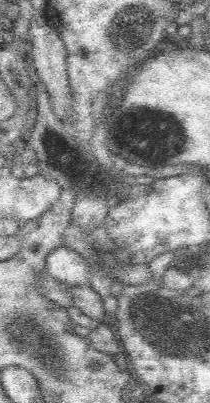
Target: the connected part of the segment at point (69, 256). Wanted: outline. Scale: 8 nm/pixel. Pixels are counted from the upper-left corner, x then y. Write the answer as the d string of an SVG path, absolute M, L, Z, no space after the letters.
M65 246L55 248L45 262L45 274L57 278L67 286L89 286L89 266L87 260Z

